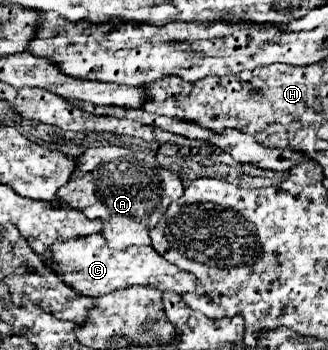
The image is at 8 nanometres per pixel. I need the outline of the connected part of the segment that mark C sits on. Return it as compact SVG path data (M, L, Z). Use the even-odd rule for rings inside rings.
M101 234L75 238L75 240L59 240L53 246L53 270L79 294L85 296L103 296L113 290L123 290L129 286L153 286L159 290L173 290L177 294L191 292L197 286L197 278L193 274L173 266L169 260L161 258L153 250L153 246L129 246L125 250L111 250L101 238Z

